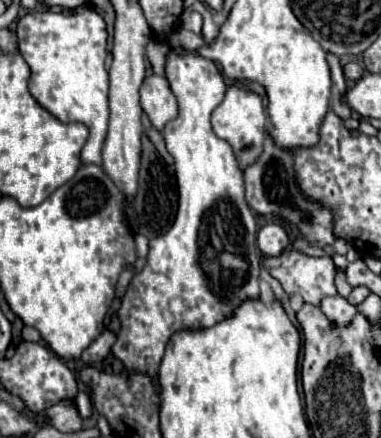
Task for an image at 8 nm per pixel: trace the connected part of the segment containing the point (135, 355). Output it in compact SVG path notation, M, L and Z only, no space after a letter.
M171 48L165 58L165 78L171 92L177 98L179 114L175 120L167 122L163 138L167 150L175 158L175 176L179 186L179 208L175 224L163 236L149 240L149 254L145 266L135 274L133 282L127 286L121 308L117 312L121 330L113 346L113 354L131 370L147 370L157 380L159 362L163 358L165 344L169 336L177 330L213 326L219 318L225 318L243 302L243 298L259 296L259 262L261 254L257 250L257 222L249 204L245 202L243 170L231 148L231 144L211 130L211 112L223 100L227 90L225 78L213 60L203 58L197 50Z

